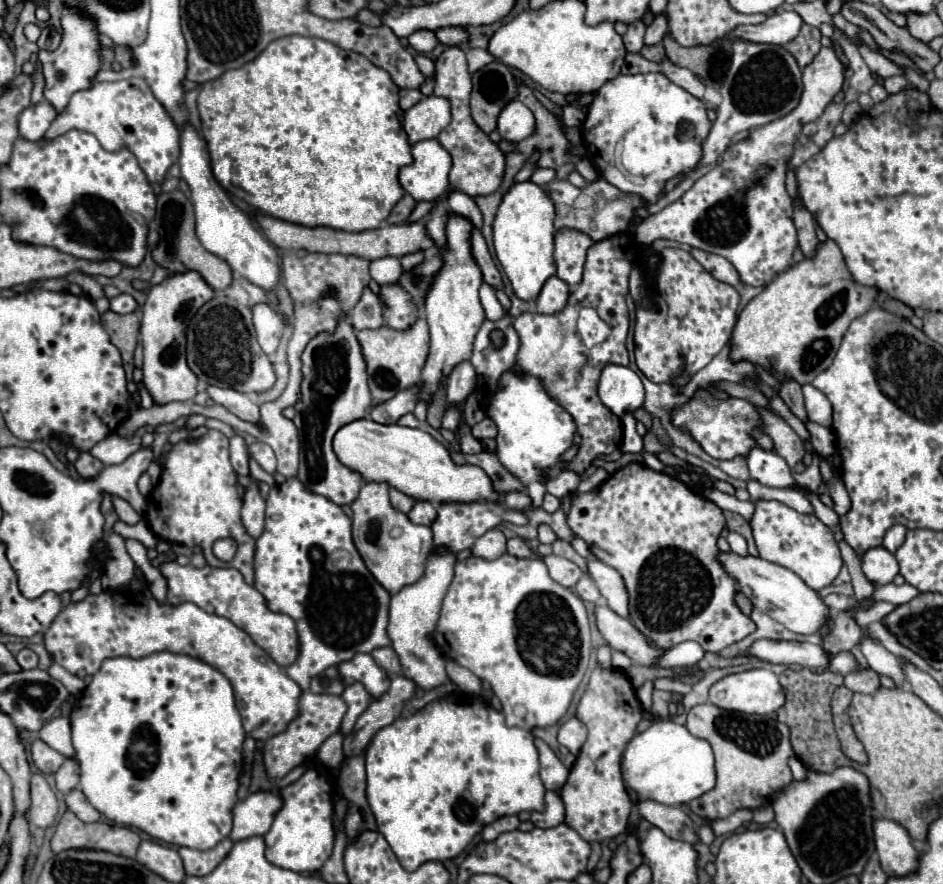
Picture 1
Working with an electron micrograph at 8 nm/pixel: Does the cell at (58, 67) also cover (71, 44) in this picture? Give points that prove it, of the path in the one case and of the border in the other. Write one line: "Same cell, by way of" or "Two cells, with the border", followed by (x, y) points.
Same cell, by way of (61, 64)

